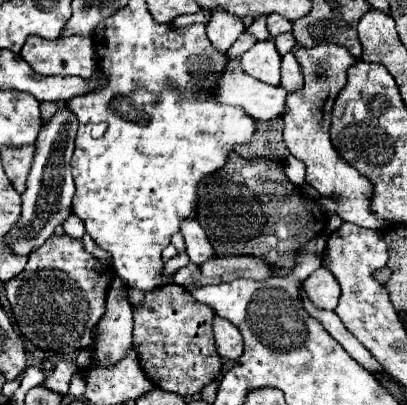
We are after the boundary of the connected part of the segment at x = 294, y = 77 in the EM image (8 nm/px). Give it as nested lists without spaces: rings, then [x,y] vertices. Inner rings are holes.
[[[292,52],[282,56],[282,80],[280,80],[280,86],[284,86],[288,92],[294,92],[294,90],[304,86],[300,62]]]

